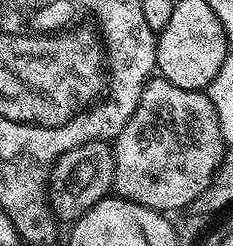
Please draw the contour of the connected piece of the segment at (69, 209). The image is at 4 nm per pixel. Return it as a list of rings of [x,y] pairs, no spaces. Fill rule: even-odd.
[[[106,140],[81,143],[55,160],[49,182],[49,200],[60,222],[73,223],[112,192],[115,183],[115,151]]]

